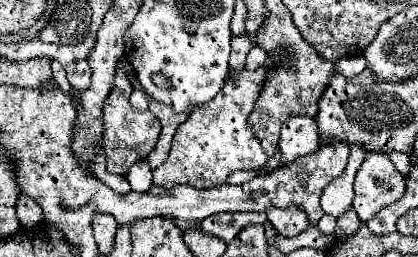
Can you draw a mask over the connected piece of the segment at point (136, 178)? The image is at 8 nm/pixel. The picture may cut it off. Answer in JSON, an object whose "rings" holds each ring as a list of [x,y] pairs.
{"rings":[[[147,162],[135,164],[135,168],[127,172],[127,180],[135,192],[145,192],[147,188],[151,188],[151,168],[147,166]]]}

